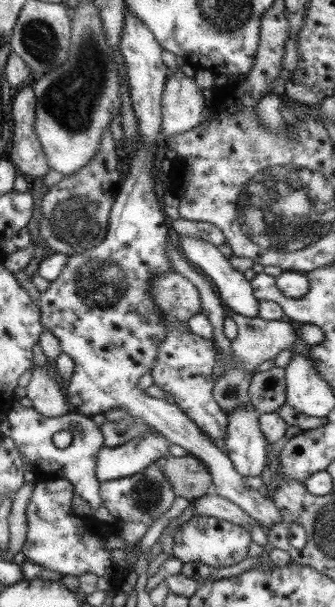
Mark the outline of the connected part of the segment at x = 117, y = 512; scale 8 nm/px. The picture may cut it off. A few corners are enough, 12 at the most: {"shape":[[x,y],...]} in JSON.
{"shape":[[160,472],[99,483],[102,504],[120,522],[150,527],[172,506],[174,491]]}

